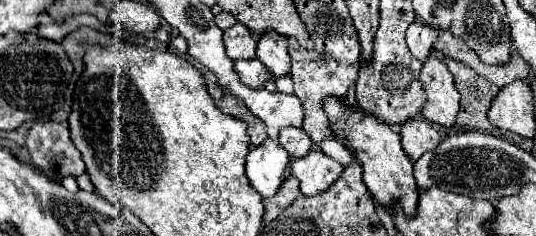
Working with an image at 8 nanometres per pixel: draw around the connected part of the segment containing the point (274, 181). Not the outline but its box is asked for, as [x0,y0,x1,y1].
[245,139,287,197]

